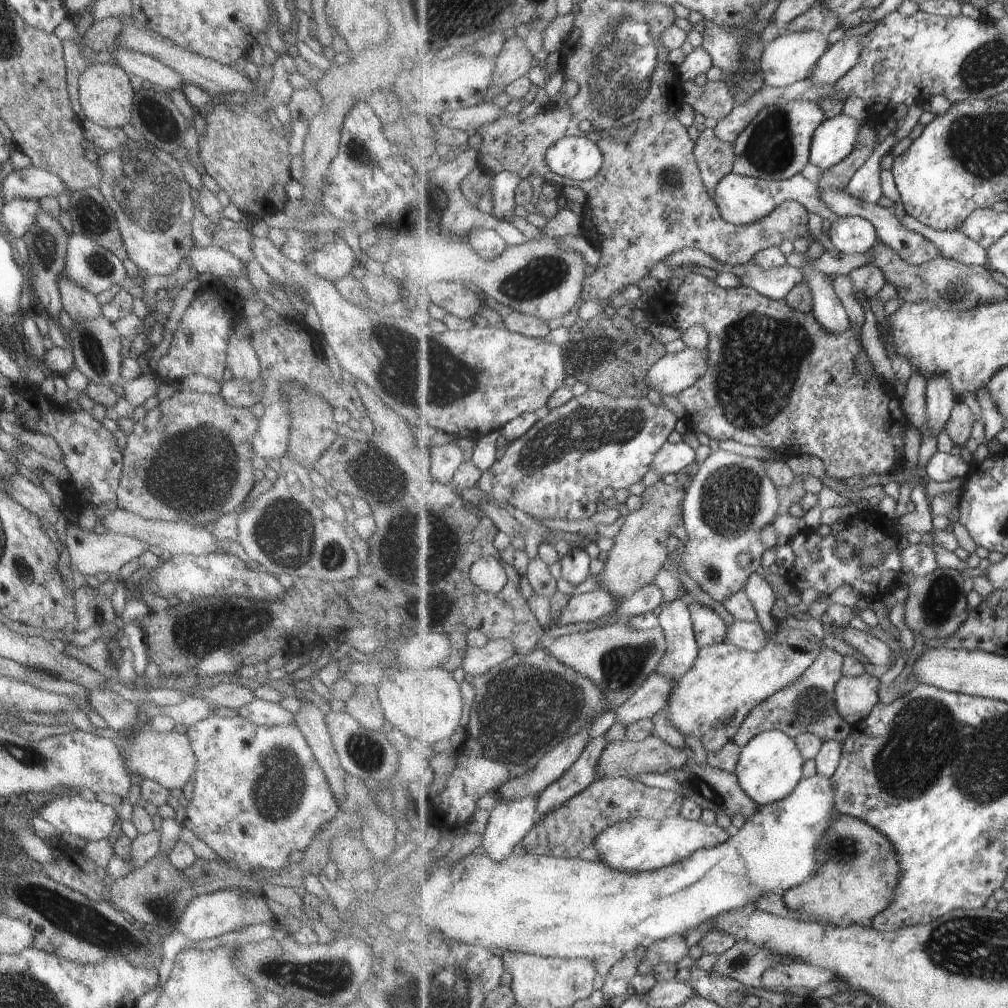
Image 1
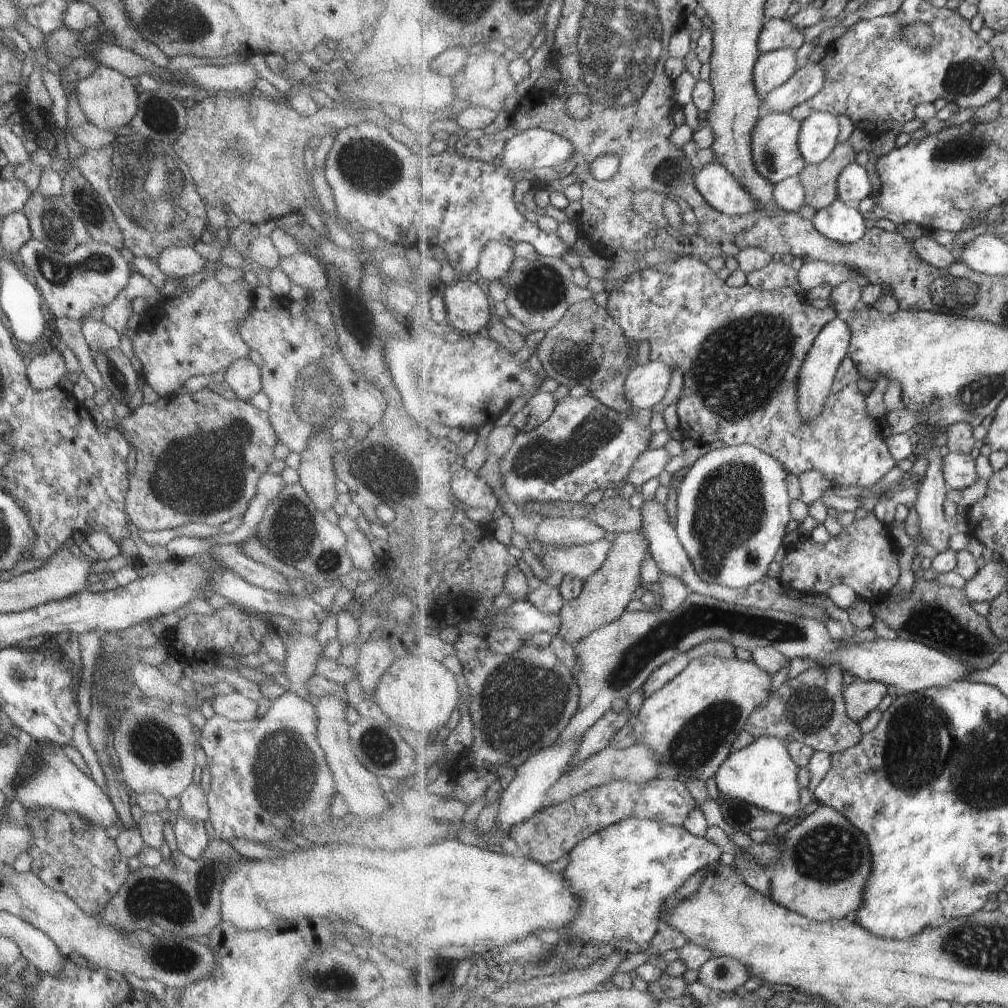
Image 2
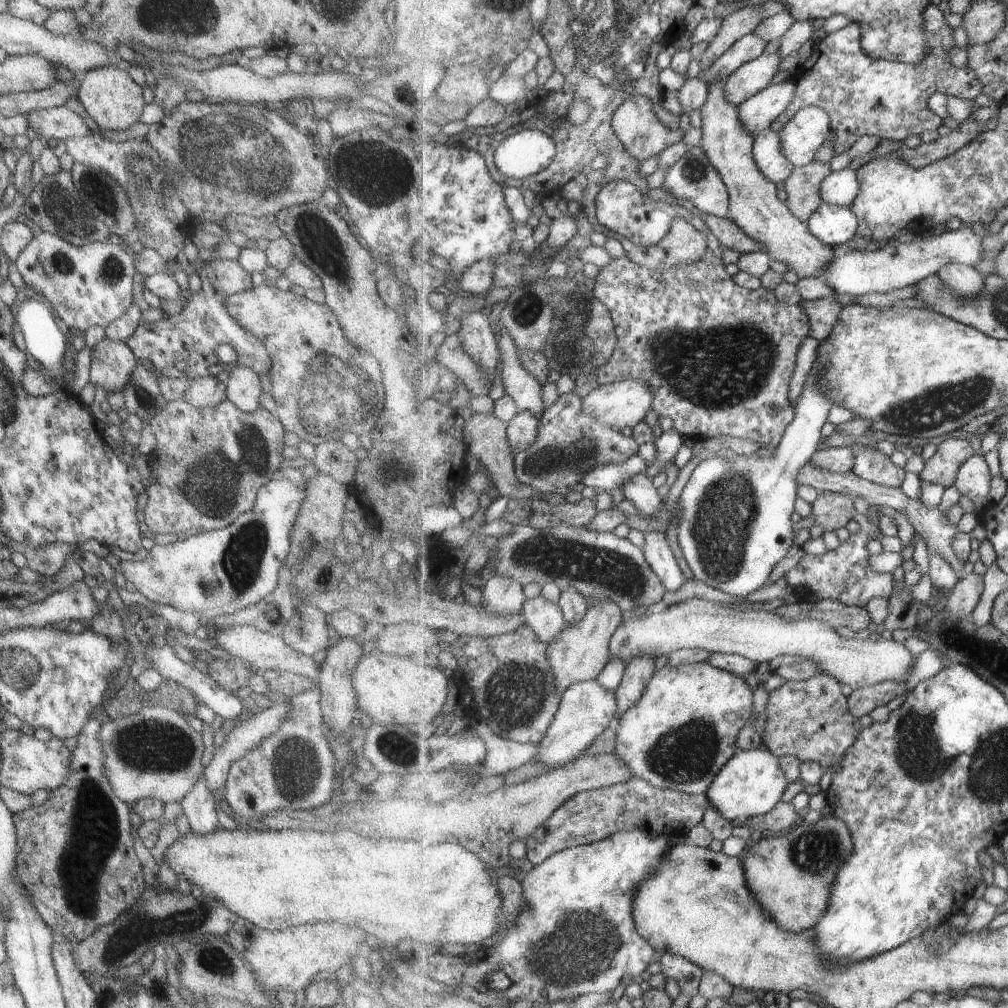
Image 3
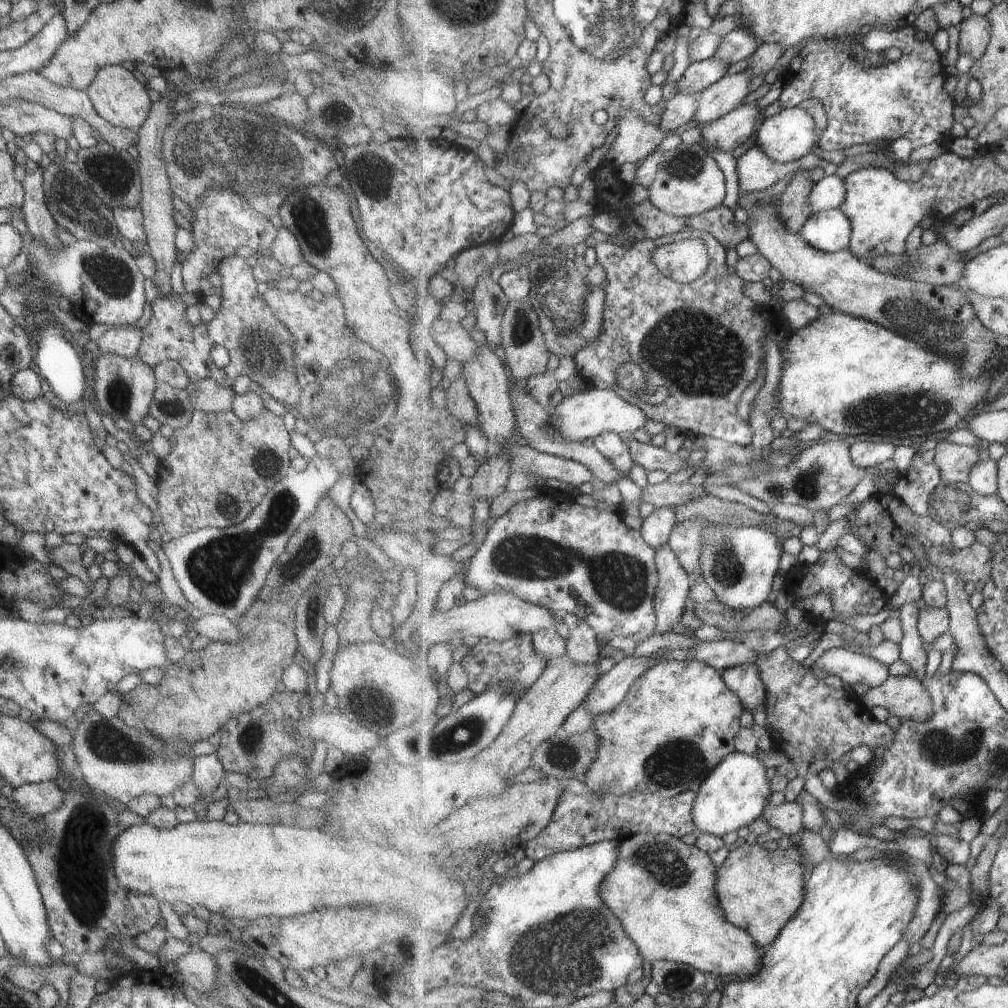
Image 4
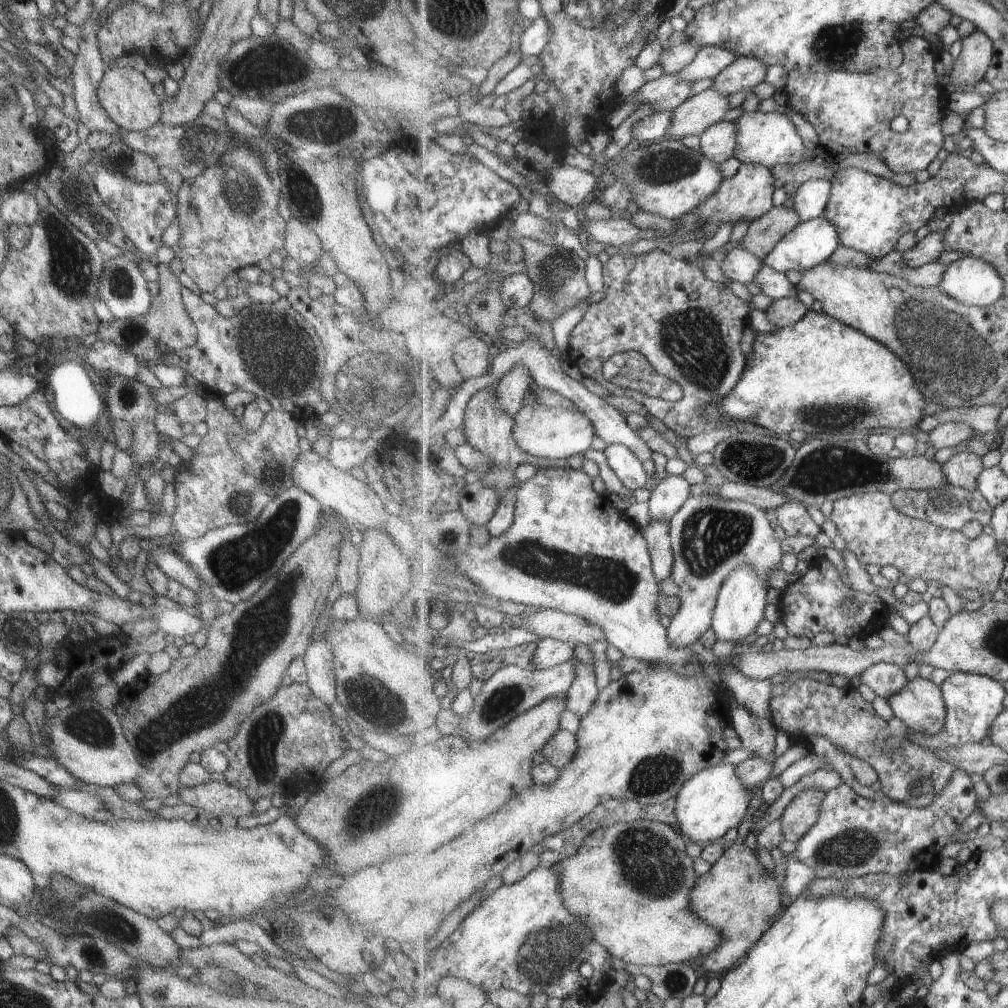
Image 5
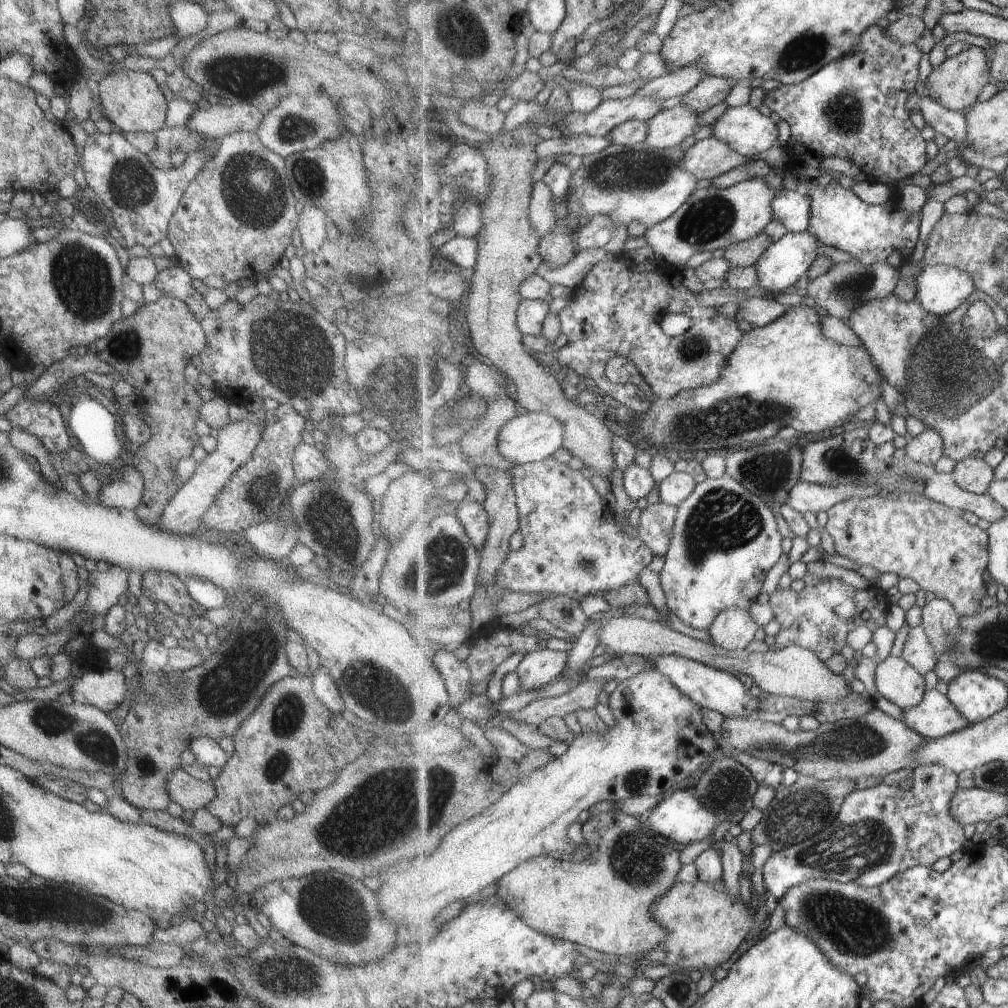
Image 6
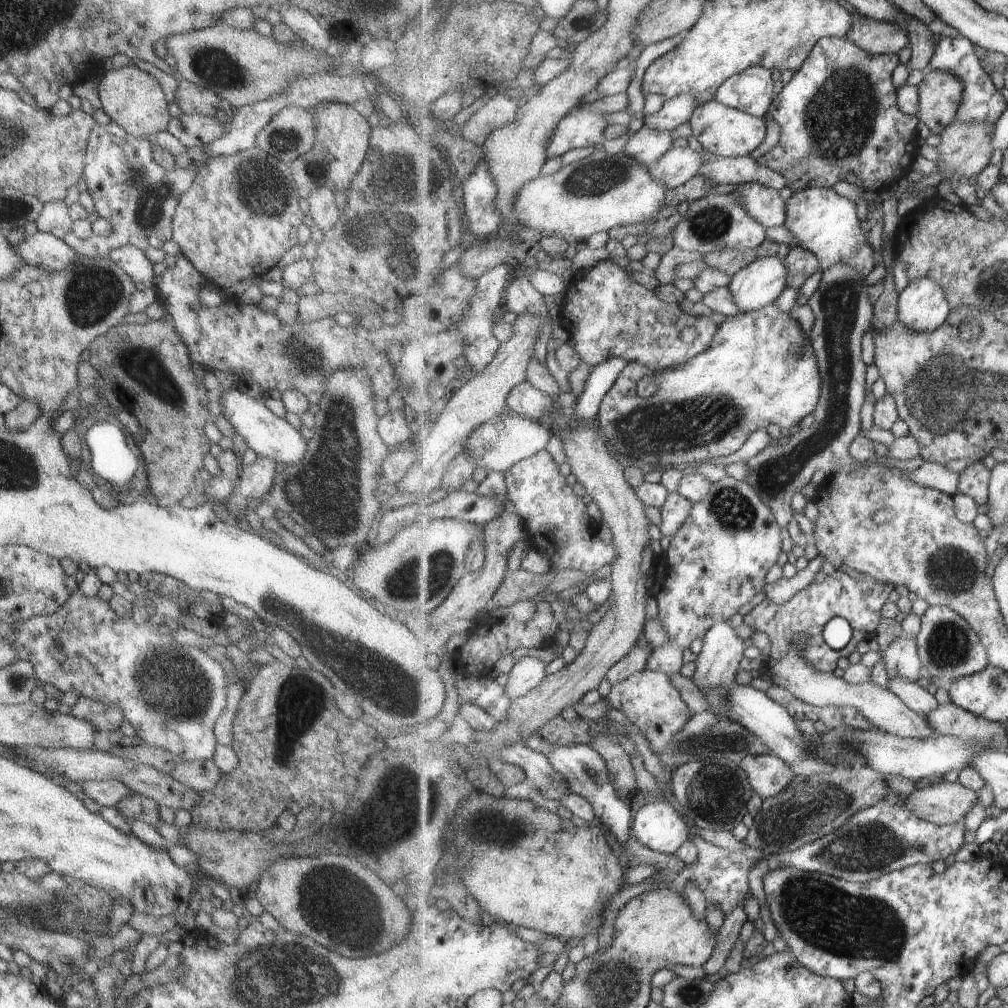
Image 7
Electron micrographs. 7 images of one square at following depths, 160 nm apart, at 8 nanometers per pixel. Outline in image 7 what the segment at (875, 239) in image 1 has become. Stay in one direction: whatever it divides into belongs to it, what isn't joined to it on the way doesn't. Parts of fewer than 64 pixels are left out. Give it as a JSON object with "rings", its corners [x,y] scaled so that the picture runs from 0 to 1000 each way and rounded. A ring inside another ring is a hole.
{"rings":[[[771,255],[751,257],[726,274],[721,285],[735,309],[750,309],[775,294],[781,286],[782,266],[778,258]]]}

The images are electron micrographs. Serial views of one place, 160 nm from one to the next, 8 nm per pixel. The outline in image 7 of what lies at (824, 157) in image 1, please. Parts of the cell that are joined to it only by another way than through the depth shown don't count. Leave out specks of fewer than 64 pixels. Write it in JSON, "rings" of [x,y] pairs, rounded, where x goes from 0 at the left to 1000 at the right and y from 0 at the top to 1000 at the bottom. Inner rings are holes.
{"rings":[[[709,97],[691,106],[684,119],[686,130],[699,151],[716,156],[739,156],[751,149],[761,137],[758,116],[741,113]]]}

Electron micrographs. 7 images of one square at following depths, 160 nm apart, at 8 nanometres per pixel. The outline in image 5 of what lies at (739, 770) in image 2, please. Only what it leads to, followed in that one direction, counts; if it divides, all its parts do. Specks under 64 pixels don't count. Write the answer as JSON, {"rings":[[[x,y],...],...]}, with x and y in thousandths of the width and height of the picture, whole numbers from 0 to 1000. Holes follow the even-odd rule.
{"rings":[[[717,755],[697,762],[678,780],[672,790],[672,812],[678,827],[682,827],[686,835],[698,839],[713,835],[725,821],[733,820],[743,807],[744,794],[745,786],[737,772],[733,772],[733,760]]]}

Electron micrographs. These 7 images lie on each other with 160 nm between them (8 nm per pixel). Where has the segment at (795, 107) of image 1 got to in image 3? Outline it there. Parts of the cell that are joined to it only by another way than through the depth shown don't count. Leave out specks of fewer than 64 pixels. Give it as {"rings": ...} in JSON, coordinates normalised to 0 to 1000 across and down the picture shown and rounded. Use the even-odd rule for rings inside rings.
{"rings":[[[766,127],[748,137],[748,158],[756,172],[769,183],[778,182],[790,168],[777,153],[774,131]]]}

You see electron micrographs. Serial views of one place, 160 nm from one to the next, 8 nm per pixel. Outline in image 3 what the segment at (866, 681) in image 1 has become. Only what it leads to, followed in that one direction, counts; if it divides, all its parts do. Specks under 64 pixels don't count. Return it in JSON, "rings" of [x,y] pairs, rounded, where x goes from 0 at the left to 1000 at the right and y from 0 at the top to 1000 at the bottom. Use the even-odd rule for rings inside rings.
{"rings":[[[879,675],[870,678],[865,682],[858,682],[857,684],[846,685],[842,690],[844,706],[853,712],[861,708],[867,702],[872,702],[876,698],[883,698],[886,692],[890,690],[900,690],[902,683],[898,676]]]}

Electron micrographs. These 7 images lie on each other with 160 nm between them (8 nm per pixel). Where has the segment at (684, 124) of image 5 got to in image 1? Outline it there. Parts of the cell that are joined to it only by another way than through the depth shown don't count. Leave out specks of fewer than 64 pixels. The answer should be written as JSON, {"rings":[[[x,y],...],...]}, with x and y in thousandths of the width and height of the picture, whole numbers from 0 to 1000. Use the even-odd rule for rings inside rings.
{"rings":[[[813,31],[774,34],[769,40],[761,43],[760,51],[754,60],[758,81],[763,86],[779,87],[793,80],[804,77],[815,60],[816,54],[822,49],[822,38]]]}

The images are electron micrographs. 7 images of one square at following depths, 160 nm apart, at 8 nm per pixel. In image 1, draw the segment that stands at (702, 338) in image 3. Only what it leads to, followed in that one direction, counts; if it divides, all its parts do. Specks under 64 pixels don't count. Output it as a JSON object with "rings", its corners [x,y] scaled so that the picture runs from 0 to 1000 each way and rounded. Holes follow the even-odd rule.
{"rings":[[[684,271],[670,290],[657,288],[649,295],[647,300],[643,300],[643,303],[652,312],[652,317],[654,317],[655,321],[674,327],[676,331],[684,329],[684,325],[688,320],[696,319],[700,322],[702,342],[704,343],[702,366],[688,383],[681,385],[673,393],[676,401],[680,403],[681,412],[679,417],[683,426],[688,429],[696,429],[703,436],[711,437],[716,442],[732,438],[741,442],[755,442],[757,445],[765,444],[765,446],[776,450],[778,453],[787,452],[787,450],[791,450],[791,452],[793,450],[811,452],[819,462],[818,470],[834,477],[842,476],[842,474],[852,474],[852,472],[866,472],[866,470],[874,470],[874,472],[880,469],[886,470],[895,461],[897,454],[894,442],[896,442],[898,426],[900,426],[896,403],[894,403],[894,398],[887,392],[885,382],[873,376],[868,371],[866,364],[864,372],[861,373],[858,379],[850,375],[850,371],[848,371],[848,353],[852,351],[852,337],[844,329],[843,325],[833,332],[827,331],[827,328],[821,328],[813,321],[806,309],[797,311],[782,304],[779,297],[768,297],[743,285],[715,286],[715,284],[711,283],[711,280],[703,278],[701,274],[693,271]]]}

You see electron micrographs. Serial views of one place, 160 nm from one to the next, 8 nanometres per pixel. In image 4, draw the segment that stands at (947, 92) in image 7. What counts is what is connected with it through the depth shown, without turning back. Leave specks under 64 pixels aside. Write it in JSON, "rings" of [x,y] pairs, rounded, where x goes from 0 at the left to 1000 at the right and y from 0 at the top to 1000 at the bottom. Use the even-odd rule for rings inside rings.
{"rings":[[[959,15],[951,24],[951,51],[970,61],[980,49],[984,34],[982,20],[977,16]]]}

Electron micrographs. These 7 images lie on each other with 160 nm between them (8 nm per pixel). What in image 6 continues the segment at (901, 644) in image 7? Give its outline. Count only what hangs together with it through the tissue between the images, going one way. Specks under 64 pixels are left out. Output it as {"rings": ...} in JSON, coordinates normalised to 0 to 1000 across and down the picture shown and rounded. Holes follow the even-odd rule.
{"rings":[[[914,620],[903,623],[893,651],[915,670],[928,665],[932,655],[931,649]]]}

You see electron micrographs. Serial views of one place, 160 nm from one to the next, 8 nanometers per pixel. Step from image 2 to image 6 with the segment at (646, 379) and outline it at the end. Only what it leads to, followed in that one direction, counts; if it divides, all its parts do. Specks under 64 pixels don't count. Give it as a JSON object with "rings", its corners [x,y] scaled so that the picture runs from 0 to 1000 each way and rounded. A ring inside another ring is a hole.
{"rings":[[[521,410],[512,413],[499,423],[494,433],[494,447],[512,461],[537,457],[551,450],[562,438],[562,425],[549,412]]]}

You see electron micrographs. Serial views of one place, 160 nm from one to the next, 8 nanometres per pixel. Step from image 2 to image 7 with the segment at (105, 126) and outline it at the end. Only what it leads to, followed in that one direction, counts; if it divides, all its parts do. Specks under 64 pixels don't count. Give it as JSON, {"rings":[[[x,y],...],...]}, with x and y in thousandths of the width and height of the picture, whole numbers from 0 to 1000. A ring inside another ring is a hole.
{"rings":[[[127,63],[103,70],[96,81],[95,89],[100,109],[126,133],[146,137],[148,134],[165,129],[169,115],[158,82],[154,76],[140,70],[134,64]]]}

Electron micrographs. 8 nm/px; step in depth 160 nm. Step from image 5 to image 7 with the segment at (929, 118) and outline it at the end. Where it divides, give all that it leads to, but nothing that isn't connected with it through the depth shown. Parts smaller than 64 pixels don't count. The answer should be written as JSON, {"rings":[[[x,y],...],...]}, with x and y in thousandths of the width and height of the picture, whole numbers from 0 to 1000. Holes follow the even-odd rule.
{"rings":[[[815,38],[806,50],[800,63],[787,74],[785,79],[777,85],[776,90],[765,102],[760,115],[772,123],[774,137],[772,142],[765,147],[765,150],[760,151],[753,156],[753,163],[763,166],[765,169],[775,173],[777,177],[780,177],[781,186],[789,191],[803,186],[826,186],[832,179],[838,179],[840,173],[844,173],[844,171],[853,179],[853,183],[855,184],[854,187],[856,187],[857,190],[864,188],[864,190],[874,192],[887,188],[890,180],[896,177],[898,173],[904,169],[904,164],[910,153],[912,153],[910,140],[914,137],[911,134],[914,121],[907,118],[906,115],[897,112],[891,104],[891,87],[888,87],[888,83],[886,83],[886,69],[888,69],[890,63],[892,63],[892,58],[890,58],[889,55],[866,54],[852,48],[848,43],[842,42],[841,38]]]}

